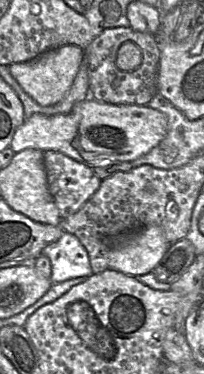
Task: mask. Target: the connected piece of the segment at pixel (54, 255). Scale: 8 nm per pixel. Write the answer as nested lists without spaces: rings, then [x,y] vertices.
[[[64,232],[59,240],[46,246],[41,255],[51,262],[53,284],[94,274],[87,250],[73,234]]]

